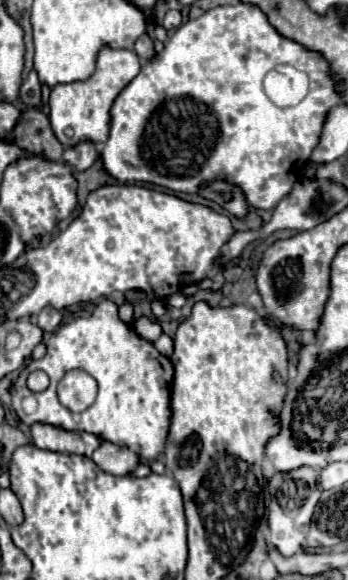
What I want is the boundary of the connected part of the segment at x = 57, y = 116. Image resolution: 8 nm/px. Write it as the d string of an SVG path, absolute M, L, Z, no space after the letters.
M105 46L97 56L97 70L89 80L55 86L49 98L49 120L57 140L65 148L73 148L85 140L93 144L103 144L109 130L109 108L119 92L139 74L139 70L141 62L133 50L115 50Z

